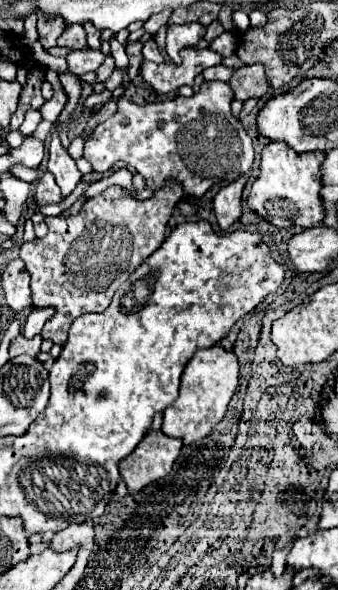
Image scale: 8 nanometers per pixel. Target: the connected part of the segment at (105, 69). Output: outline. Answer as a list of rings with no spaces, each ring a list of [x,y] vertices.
[[[111,55],[106,56],[103,64],[95,71],[97,82],[104,83],[110,77],[114,69],[114,58]]]

